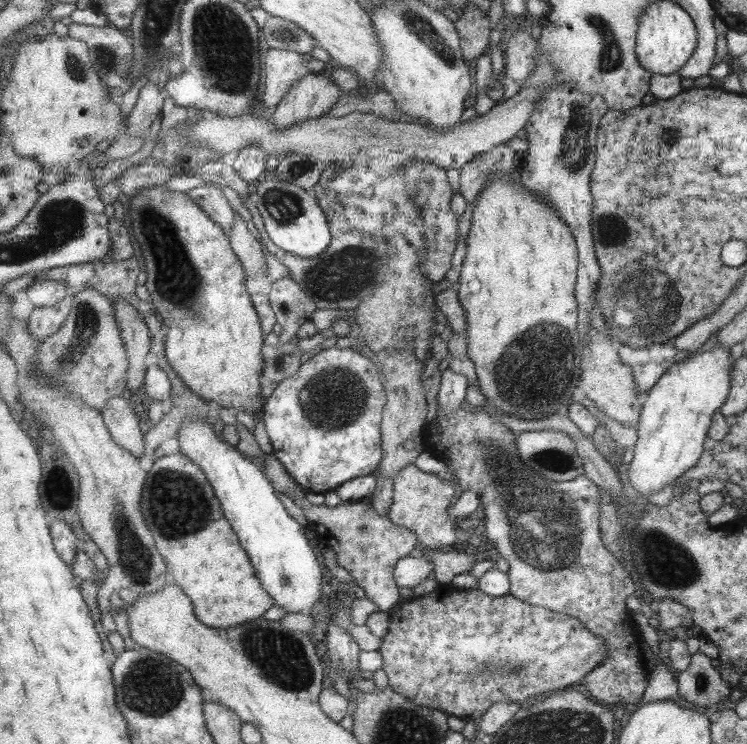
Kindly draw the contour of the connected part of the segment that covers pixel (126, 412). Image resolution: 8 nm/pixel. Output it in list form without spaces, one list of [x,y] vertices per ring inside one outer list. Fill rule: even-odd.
[[[113,397],[112,400],[109,400],[108,406],[101,409],[100,415],[105,426],[108,427],[113,442],[134,456],[141,456],[143,438],[139,432],[139,422],[133,416],[133,412],[129,410],[125,397]]]

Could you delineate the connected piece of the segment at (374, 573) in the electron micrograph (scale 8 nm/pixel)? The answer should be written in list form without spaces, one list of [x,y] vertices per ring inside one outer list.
[[[272,453],[263,456],[261,469],[265,469],[265,474],[278,491],[299,506],[308,522],[307,527],[314,532],[317,542],[320,546],[329,546],[333,550],[337,564],[351,574],[355,585],[363,589],[366,599],[376,604],[379,611],[388,612],[393,608],[399,601],[399,589],[393,582],[393,567],[400,558],[414,554],[416,536],[413,532],[397,527],[386,515],[375,514],[369,504],[361,502],[349,504],[341,501],[337,506],[327,507],[323,503],[320,505],[309,503],[304,497],[302,488]]]

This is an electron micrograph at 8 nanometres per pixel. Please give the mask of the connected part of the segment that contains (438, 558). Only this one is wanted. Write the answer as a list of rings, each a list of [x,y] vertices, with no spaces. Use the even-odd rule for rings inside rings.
[[[473,550],[466,552],[448,551],[437,552],[427,557],[427,560],[431,562],[433,566],[433,572],[431,576],[434,577],[437,583],[449,583],[449,580],[457,574],[466,573],[467,569],[471,565],[475,565],[477,560],[481,558],[480,554],[477,554]]]

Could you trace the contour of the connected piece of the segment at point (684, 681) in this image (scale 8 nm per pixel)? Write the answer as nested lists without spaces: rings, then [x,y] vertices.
[[[698,651],[690,656],[687,668],[678,673],[678,694],[697,707],[715,708],[731,692],[728,684],[721,679],[719,670],[711,666],[711,659]]]

